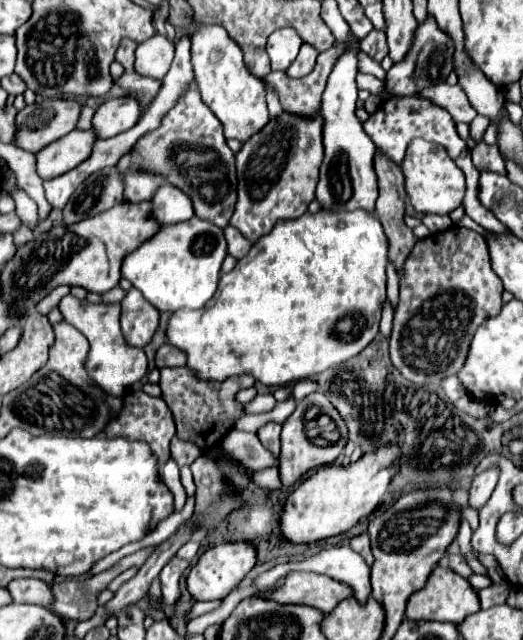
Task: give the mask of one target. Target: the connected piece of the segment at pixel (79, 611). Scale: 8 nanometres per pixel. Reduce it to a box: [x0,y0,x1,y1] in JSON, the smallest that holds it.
[54,547,156,621]

